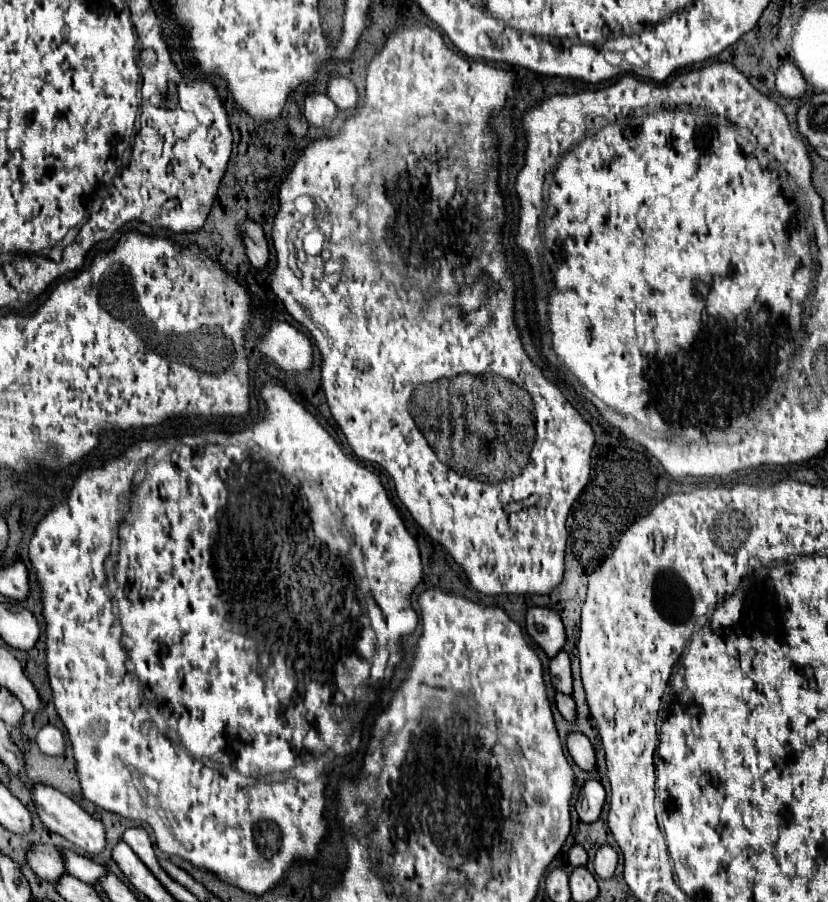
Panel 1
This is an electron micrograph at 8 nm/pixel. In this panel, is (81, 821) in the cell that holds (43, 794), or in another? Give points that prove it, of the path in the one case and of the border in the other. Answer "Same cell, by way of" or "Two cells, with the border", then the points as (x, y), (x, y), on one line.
Same cell, by way of (60, 813)

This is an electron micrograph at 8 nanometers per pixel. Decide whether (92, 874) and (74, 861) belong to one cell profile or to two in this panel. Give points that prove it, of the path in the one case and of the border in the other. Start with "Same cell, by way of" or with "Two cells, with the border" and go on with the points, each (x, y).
Same cell, by way of (83, 870)

